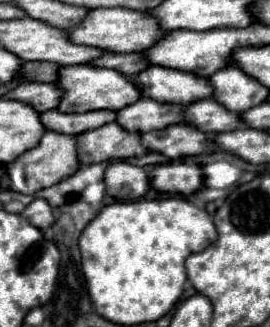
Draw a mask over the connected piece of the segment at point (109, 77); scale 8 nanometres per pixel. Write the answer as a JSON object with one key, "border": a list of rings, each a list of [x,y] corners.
{"border":[[[88,64],[80,66],[62,66],[56,80],[64,88],[64,100],[60,100],[60,112],[90,112],[90,110],[120,110],[128,104],[134,104],[140,98],[140,90],[130,78],[116,70],[94,68]]]}

